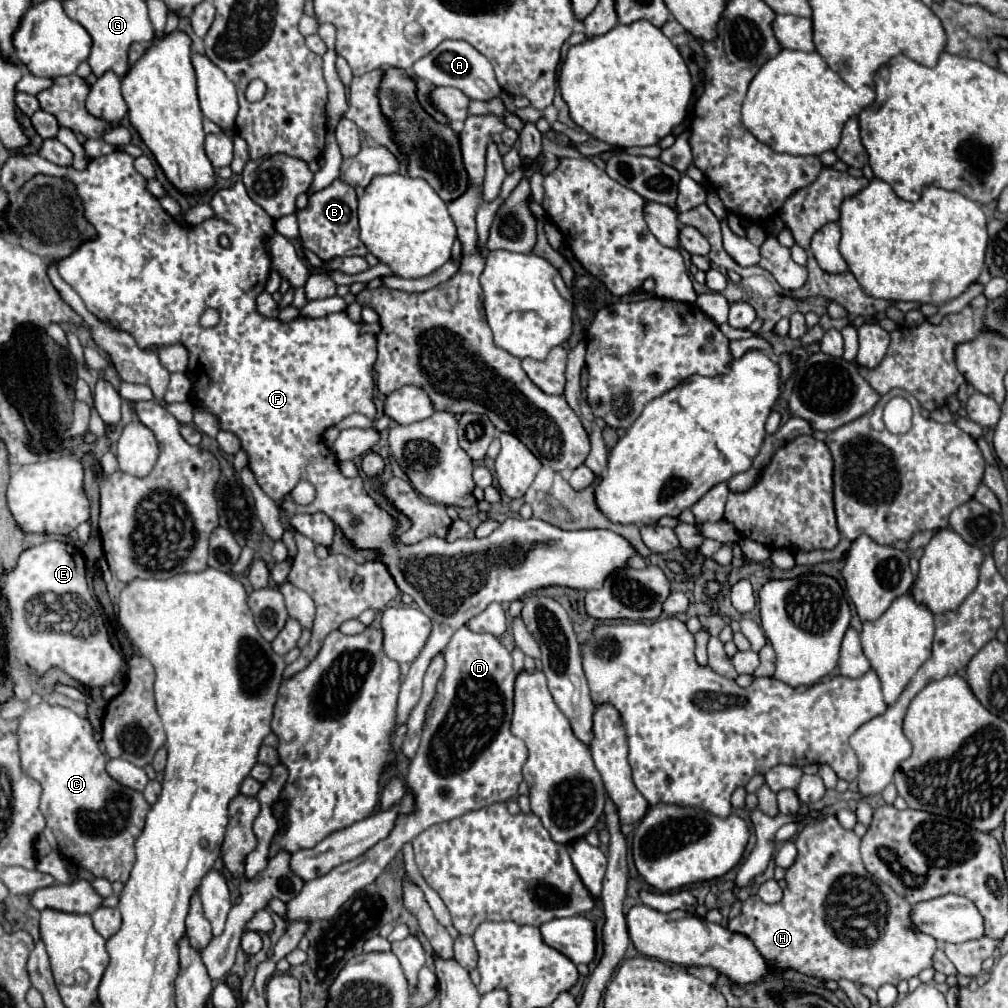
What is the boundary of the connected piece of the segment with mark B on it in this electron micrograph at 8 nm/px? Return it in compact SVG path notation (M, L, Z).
M334 180L328 188L312 194L308 198L308 206L298 216L300 238L306 250L312 250L322 260L336 256L366 256L368 248L358 238L358 214L356 214L356 192L352 186Z

